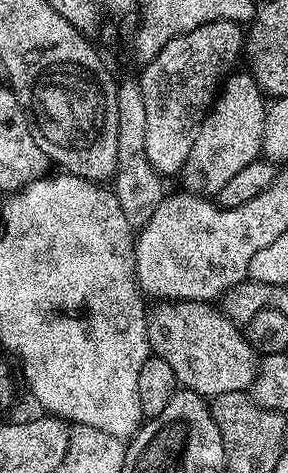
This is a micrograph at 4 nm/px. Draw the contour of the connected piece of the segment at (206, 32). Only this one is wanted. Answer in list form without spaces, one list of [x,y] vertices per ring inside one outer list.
[[[214,20],[210,24],[184,33],[183,36],[172,38],[156,54],[154,60],[143,67],[146,69],[143,70],[142,76],[140,75],[140,83],[147,119],[144,146],[147,148],[147,158],[159,173],[181,173],[188,154],[192,154],[192,146],[196,142],[198,131],[206,121],[206,113],[210,111],[220,88],[220,77],[223,75],[222,60],[236,59],[242,52],[242,44],[244,48],[244,32],[243,29],[241,32],[238,28],[241,27],[233,20]]]

